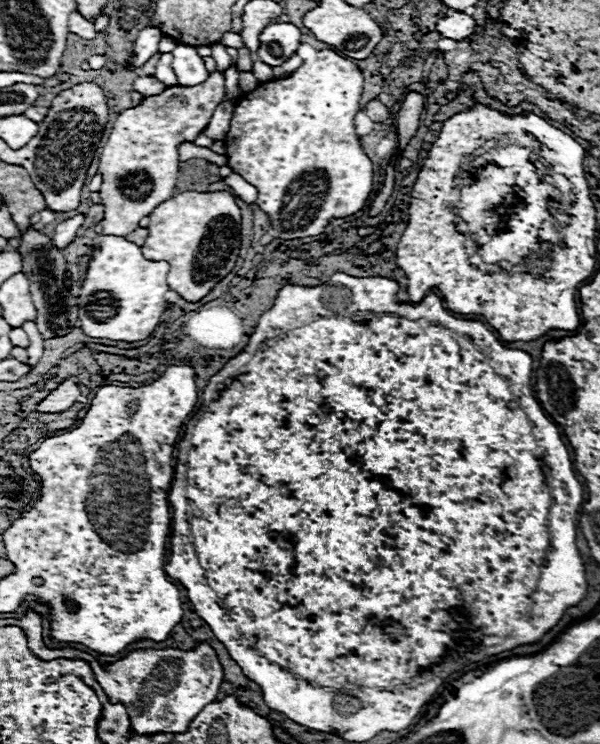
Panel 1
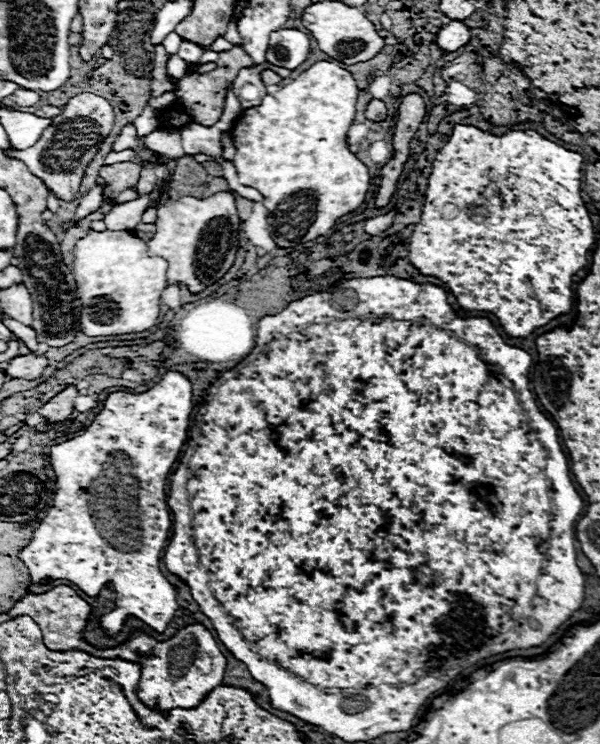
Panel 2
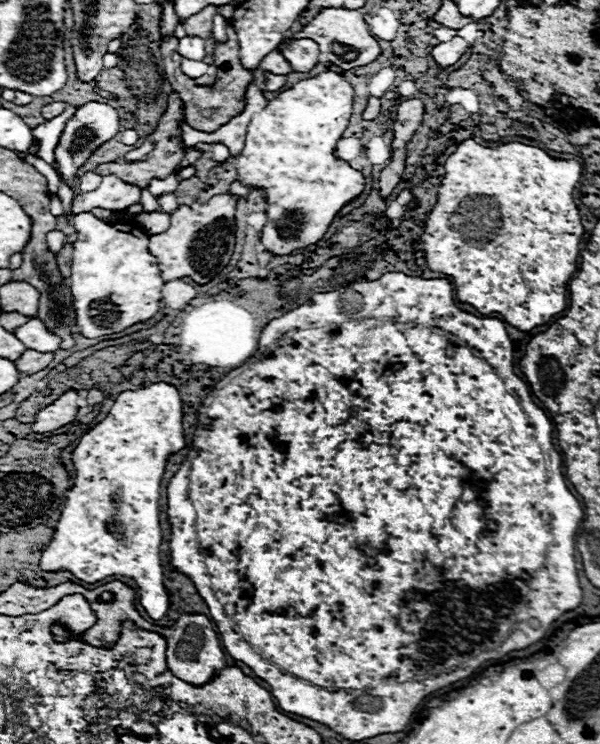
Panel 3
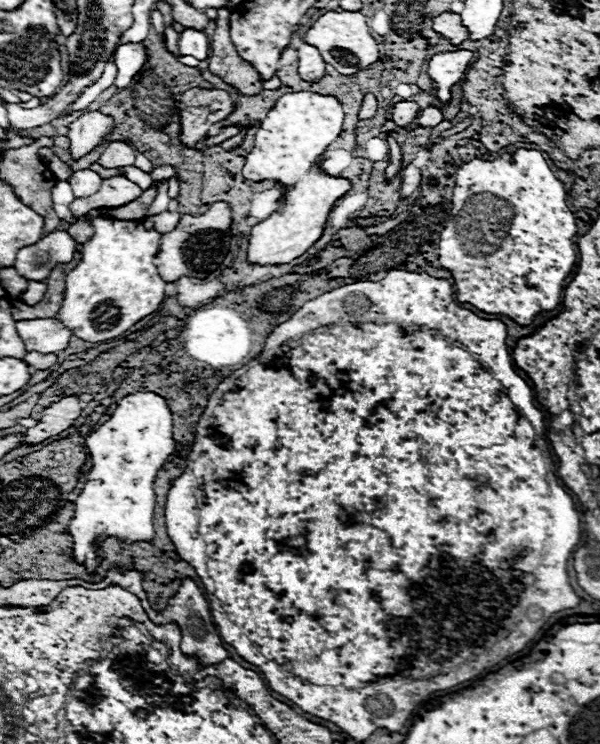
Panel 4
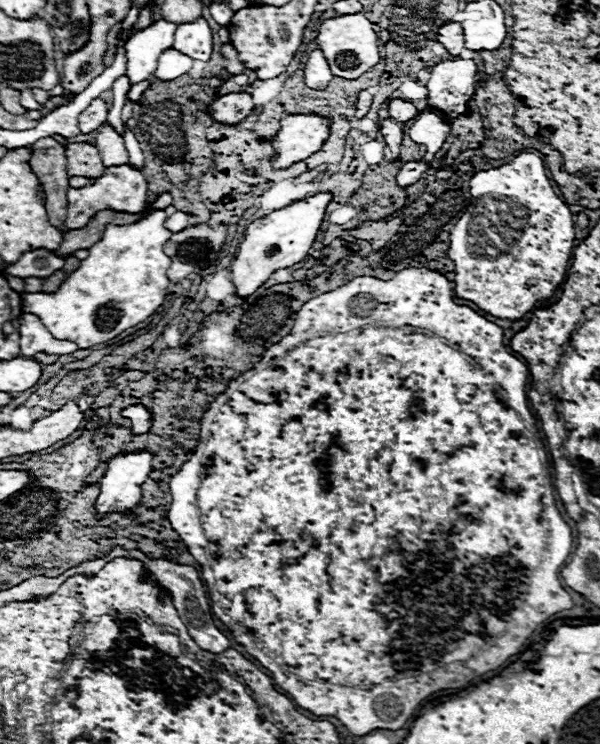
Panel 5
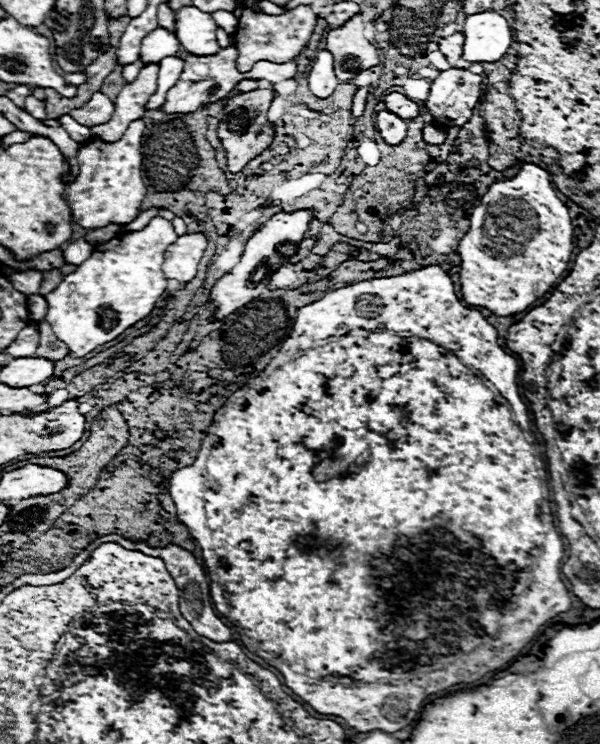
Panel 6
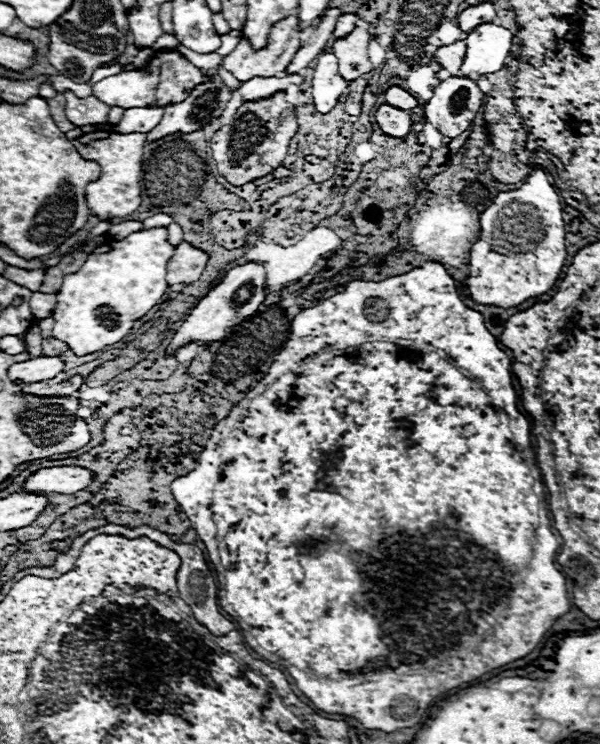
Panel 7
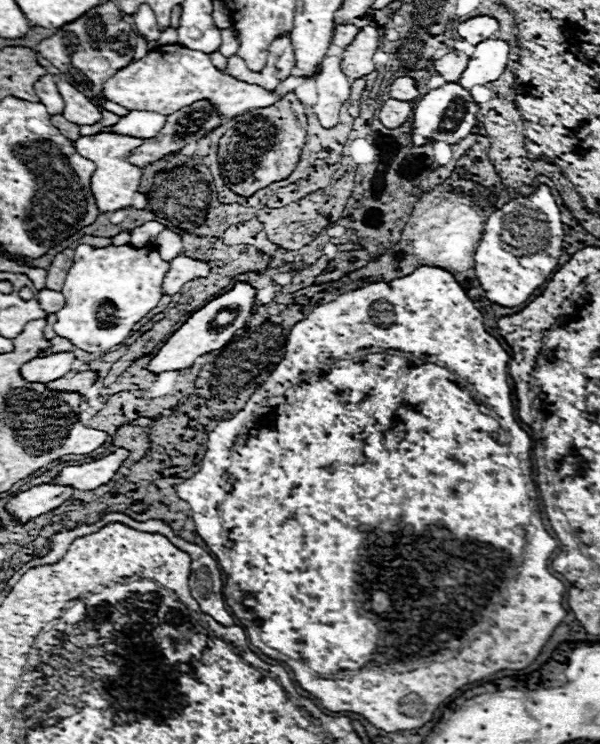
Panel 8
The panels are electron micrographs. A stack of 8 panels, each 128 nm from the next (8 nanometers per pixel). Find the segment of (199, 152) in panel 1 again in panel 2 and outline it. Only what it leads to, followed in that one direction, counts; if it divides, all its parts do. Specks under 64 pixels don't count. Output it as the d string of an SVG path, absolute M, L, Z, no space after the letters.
M156 130L146 140L144 146L148 150L156 150L160 154L166 154L168 158L182 158L186 156L180 144L180 132L178 130Z

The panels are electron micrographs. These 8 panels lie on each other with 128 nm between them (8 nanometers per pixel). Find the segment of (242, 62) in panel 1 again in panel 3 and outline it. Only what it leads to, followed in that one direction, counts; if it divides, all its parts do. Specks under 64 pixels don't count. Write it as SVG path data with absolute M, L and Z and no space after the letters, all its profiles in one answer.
M226 22L226 42L218 42L214 46L214 50L222 51L220 55L226 55L226 70L218 68L218 78L216 78L216 86L198 86L194 79L182 74L180 69L180 59L182 56L176 51L178 46L178 38L176 36L164 36L162 44L160 44L160 52L164 58L164 72L172 84L172 88L180 94L182 102L184 102L184 112L186 112L186 122L194 128L194 130L202 130L202 132L214 132L220 126L228 124L234 116L238 116L244 106L246 106L246 90L248 84L254 80L252 74L248 70L242 68L240 58L238 58L238 40L236 40L236 32L232 28L232 22Z

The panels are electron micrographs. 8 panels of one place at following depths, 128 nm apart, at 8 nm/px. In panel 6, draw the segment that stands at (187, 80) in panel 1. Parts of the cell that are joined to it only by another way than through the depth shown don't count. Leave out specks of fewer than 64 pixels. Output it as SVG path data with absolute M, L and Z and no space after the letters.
M184 6L176 12L176 36L184 50L200 56L212 56L220 50L216 42L216 22L208 12L196 6Z

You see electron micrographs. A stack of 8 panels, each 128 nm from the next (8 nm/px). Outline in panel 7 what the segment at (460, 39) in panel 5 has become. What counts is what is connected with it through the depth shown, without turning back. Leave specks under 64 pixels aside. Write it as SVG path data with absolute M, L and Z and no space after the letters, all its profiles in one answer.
M456 42L456 44L450 44L450 46L442 46L436 50L436 60L442 68L446 68L452 76L462 76L460 72L460 66L464 62L464 56L466 56L466 46L464 42Z

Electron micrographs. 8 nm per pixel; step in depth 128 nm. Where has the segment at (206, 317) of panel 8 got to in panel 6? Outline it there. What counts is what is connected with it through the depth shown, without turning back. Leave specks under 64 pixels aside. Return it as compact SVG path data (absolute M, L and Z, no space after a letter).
M300 210L300 212L292 212L292 214L274 214L244 246L244 254L242 260L226 274L222 276L210 290L210 302L216 302L216 310L212 312L212 316L208 318L210 322L218 322L218 320L226 320L230 314L234 314L236 310L240 310L242 306L246 306L248 302L252 302L254 298L258 298L264 292L264 286L268 284L270 276L280 268L280 264L284 262L284 256L276 250L276 244L280 242L294 242L300 244L304 232L308 230L308 222L310 222L310 212L308 210Z

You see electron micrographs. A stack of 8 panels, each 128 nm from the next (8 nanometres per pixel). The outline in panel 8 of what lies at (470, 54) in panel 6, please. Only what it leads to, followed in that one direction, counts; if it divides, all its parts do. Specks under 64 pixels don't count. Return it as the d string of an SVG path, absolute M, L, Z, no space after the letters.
M488 38L474 48L474 54L462 72L458 84L466 90L472 90L476 84L488 84L498 80L508 62L508 44L496 38Z

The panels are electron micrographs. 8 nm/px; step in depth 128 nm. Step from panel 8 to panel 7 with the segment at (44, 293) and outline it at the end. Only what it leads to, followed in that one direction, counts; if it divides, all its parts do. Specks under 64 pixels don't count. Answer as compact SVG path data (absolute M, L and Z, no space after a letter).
M34 292L30 298L30 308L34 310L36 318L48 318L52 316L54 308L56 308L56 294L42 294L42 292Z

